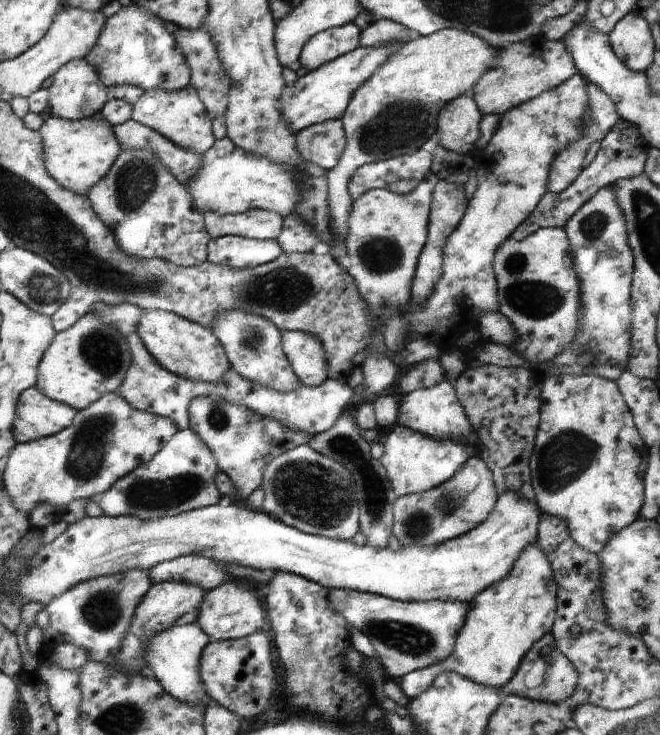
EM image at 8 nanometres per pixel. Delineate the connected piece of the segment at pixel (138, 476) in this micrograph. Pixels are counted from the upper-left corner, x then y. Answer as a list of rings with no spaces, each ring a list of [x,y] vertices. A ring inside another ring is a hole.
[[[188,427],[186,430],[179,430],[152,460],[135,468],[130,474],[124,475],[110,490],[104,492],[99,505],[105,515],[111,517],[135,516],[142,520],[171,517],[194,509],[198,510],[224,501],[222,493],[215,483],[219,471],[215,453],[211,451],[211,448],[208,448],[199,433]]]

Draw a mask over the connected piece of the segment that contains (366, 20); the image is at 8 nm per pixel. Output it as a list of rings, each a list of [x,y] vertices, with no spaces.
[[[363,11],[354,23],[362,30],[361,43],[365,48],[375,48],[391,43],[410,41],[413,34],[408,28],[387,19],[375,19],[372,14]]]

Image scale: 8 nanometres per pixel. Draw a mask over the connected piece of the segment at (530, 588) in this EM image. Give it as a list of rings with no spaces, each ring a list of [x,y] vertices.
[[[538,543],[526,548],[519,555],[519,558],[516,559],[510,574],[506,578],[500,580],[499,583],[492,584],[486,591],[483,591],[482,594],[476,596],[474,600],[468,603],[466,622],[456,638],[452,654],[447,659],[444,659],[442,663],[409,672],[401,678],[402,680],[397,680],[400,688],[402,688],[402,692],[409,699],[416,698],[422,695],[424,691],[427,691],[438,676],[446,672],[458,672],[460,676],[466,676],[478,684],[486,685],[496,690],[500,690],[503,686],[510,683],[518,665],[522,662],[522,658],[526,656],[526,652],[544,634],[551,632],[554,619],[556,618],[557,605],[557,584],[552,580],[552,577],[550,562],[548,562],[546,554],[542,552]]]

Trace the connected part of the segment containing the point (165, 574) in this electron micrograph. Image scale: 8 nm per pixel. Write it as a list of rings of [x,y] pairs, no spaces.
[[[180,556],[150,569],[150,580],[153,583],[170,582],[170,580],[186,582],[200,586],[206,593],[214,591],[227,579],[227,568],[224,568],[224,564],[208,560],[203,556]]]

